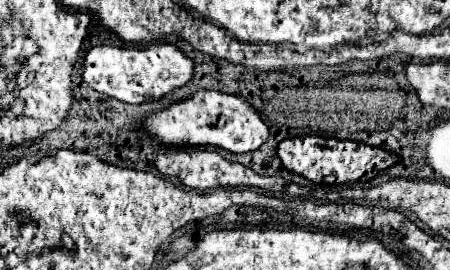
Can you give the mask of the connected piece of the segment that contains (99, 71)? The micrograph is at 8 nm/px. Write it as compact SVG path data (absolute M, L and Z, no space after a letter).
M152 42L148 48L138 46L94 46L86 52L82 64L82 80L96 92L128 102L140 104L150 98L160 98L176 86L192 78L194 64L176 46Z

